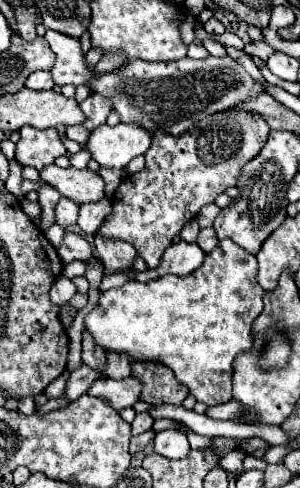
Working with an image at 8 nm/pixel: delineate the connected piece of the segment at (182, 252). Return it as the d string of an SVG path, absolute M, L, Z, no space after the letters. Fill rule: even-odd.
M180 241L180 243L174 243L166 249L166 255L162 259L162 265L158 269L152 269L152 271L116 271L116 273L124 273L128 277L132 277L134 281L150 281L150 279L158 279L162 275L168 275L168 273L174 273L174 275L188 275L192 271L196 271L202 261L204 261L206 253L196 245L196 243L186 243L186 241Z

